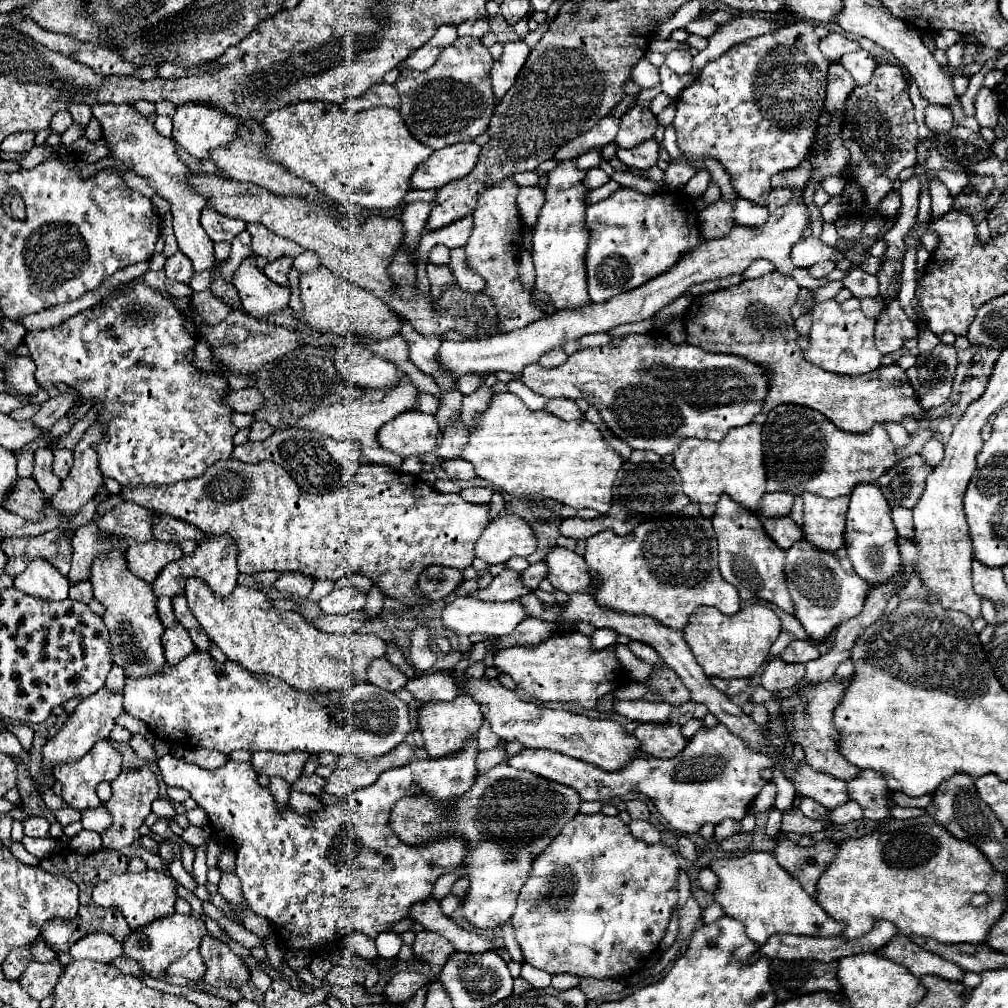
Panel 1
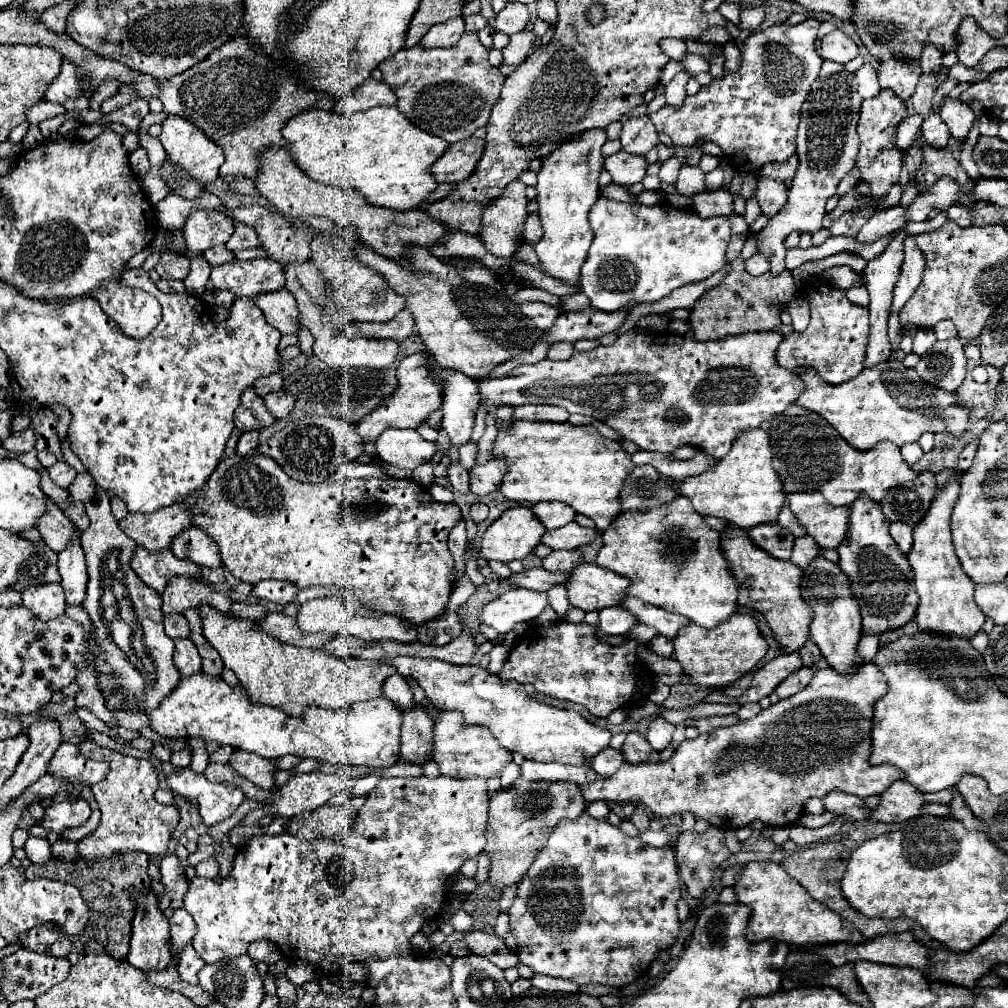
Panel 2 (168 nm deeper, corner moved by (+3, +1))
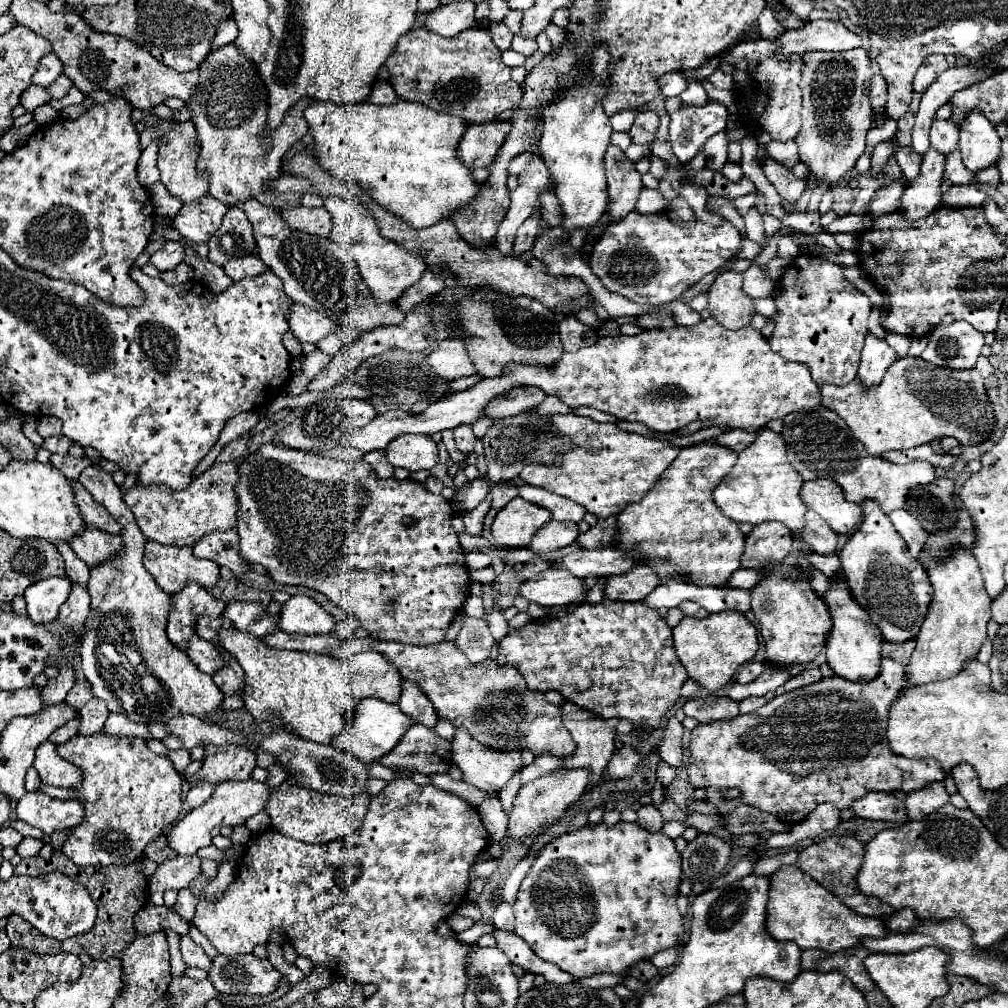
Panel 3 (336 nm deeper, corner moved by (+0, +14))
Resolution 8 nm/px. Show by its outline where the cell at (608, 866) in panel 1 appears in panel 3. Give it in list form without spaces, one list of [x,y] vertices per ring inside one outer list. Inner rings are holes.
[[[625,821],[613,827],[605,823],[587,823],[577,831],[555,837],[535,857],[513,905],[515,933],[537,957],[555,963],[575,977],[593,973],[623,975],[631,965],[683,943],[685,927],[677,909],[681,873],[681,853],[675,841],[663,833],[649,833],[641,829],[641,825]]]

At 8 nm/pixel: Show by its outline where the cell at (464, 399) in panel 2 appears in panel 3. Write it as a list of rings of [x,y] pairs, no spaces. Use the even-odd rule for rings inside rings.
[[[457,425],[457,429],[453,429],[455,435],[455,443],[463,453],[471,453],[473,445],[475,445],[475,435],[471,425]]]

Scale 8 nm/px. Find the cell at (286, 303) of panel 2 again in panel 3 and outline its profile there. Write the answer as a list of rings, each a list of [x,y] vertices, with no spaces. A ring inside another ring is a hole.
[[[291,301],[287,309],[287,321],[291,325],[291,333],[303,343],[317,343],[321,337],[325,337],[329,331],[335,329],[335,321],[329,317],[313,311],[307,305],[297,305]]]

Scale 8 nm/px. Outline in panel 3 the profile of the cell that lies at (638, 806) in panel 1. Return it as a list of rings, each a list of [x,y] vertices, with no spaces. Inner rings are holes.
[[[641,805],[641,809],[637,811],[637,815],[639,815],[637,823],[639,823],[643,829],[649,829],[651,833],[661,831],[661,827],[663,827],[663,817],[661,817],[661,813],[659,813],[653,805]]]

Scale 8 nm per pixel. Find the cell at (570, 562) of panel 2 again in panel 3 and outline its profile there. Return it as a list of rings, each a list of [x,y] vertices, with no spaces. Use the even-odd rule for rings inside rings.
[[[617,517],[609,519],[599,519],[595,527],[591,527],[587,533],[581,533],[577,537],[577,545],[581,549],[599,549],[599,547],[611,547],[613,545],[613,535],[617,527]]]

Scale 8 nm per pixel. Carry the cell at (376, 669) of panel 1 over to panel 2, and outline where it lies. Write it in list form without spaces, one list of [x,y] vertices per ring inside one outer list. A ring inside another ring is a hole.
[[[398,674],[390,676],[384,682],[384,696],[388,700],[394,702],[394,706],[398,706],[398,710],[410,710],[414,706],[414,698],[412,698],[412,690],[408,686],[408,682],[402,682],[402,678],[398,678]]]

